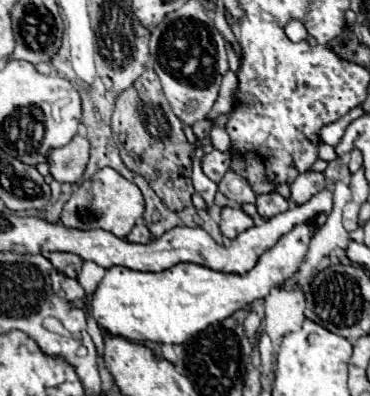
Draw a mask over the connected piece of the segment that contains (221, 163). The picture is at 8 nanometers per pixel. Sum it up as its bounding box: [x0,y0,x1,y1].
[203,150,231,182]

